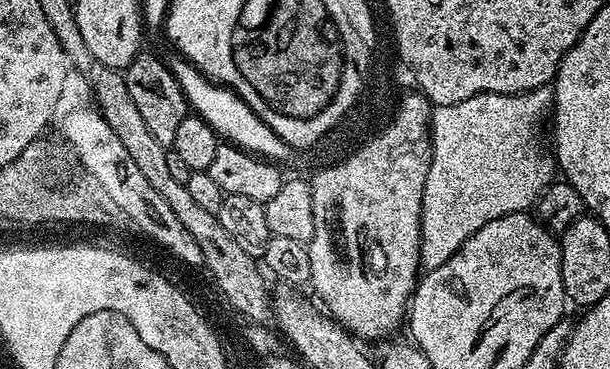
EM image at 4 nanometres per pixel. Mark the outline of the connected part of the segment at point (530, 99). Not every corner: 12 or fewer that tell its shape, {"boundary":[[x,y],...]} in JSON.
{"boundary":[[549,86],[434,107],[423,268],[556,179]]}

